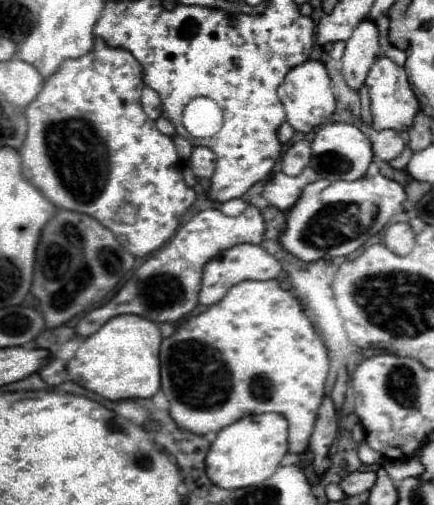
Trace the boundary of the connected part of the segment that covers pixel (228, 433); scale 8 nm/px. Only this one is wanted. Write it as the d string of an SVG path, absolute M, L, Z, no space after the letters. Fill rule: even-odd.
M262 413L244 417L224 427L206 455L206 475L222 489L254 487L268 479L288 453L288 423L282 415Z

